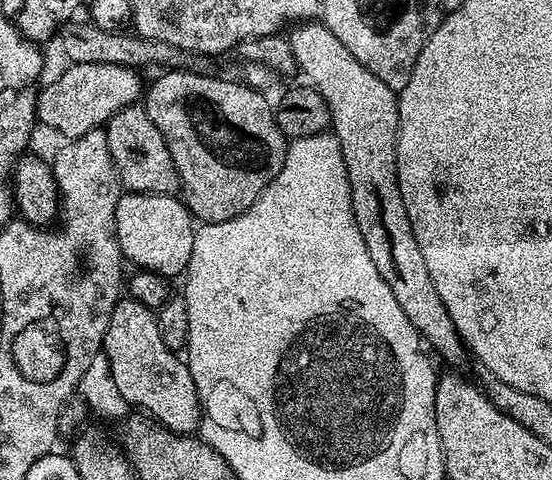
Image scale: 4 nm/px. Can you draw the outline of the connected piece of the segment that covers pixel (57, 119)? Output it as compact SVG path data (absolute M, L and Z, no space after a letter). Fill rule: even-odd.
M108 63L69 65L48 87L39 91L36 117L52 130L65 134L65 139L80 138L86 132L103 127L122 108L133 105L141 97L140 78L130 66Z

